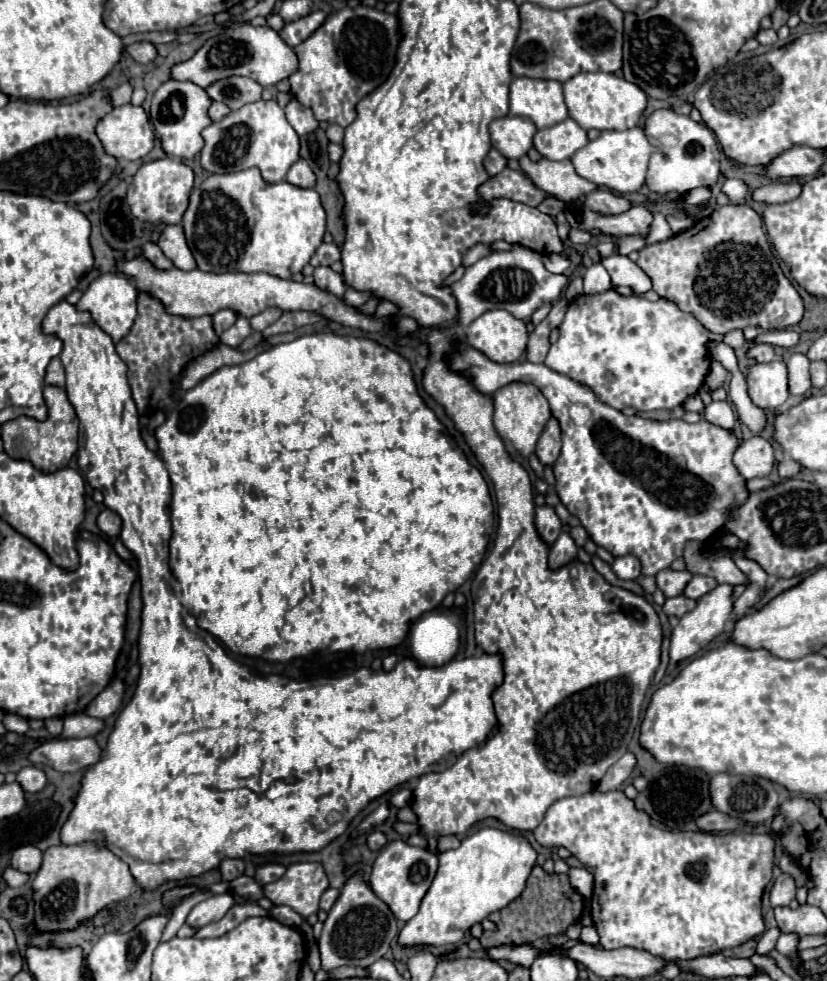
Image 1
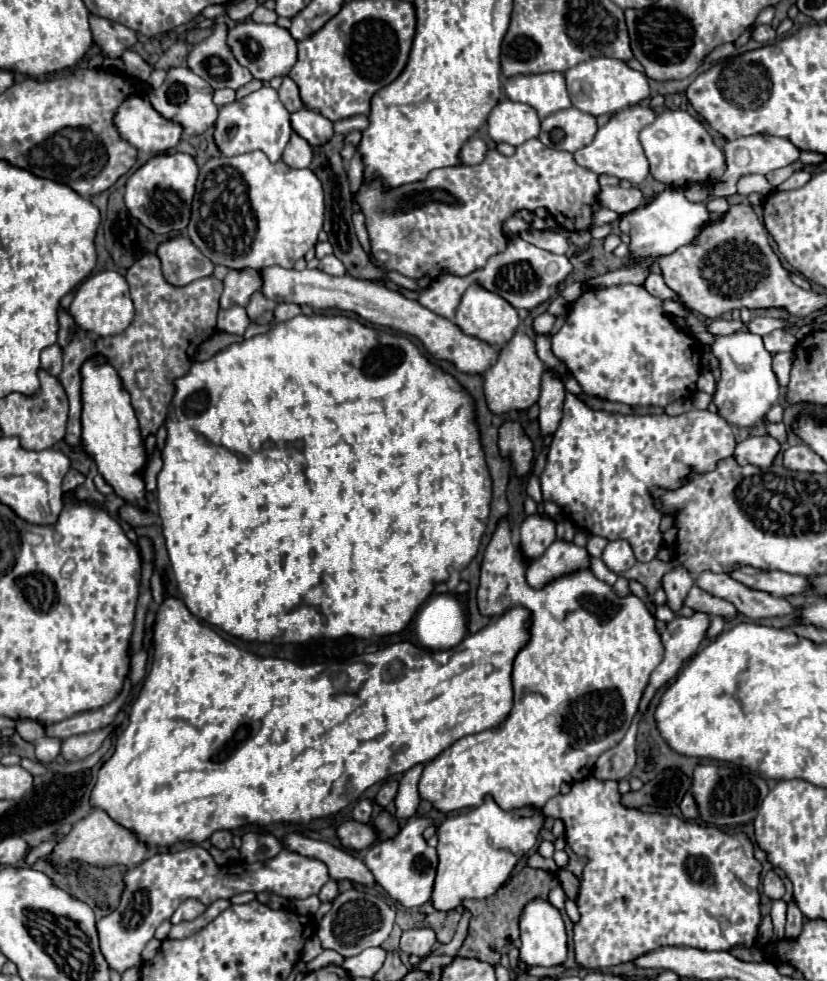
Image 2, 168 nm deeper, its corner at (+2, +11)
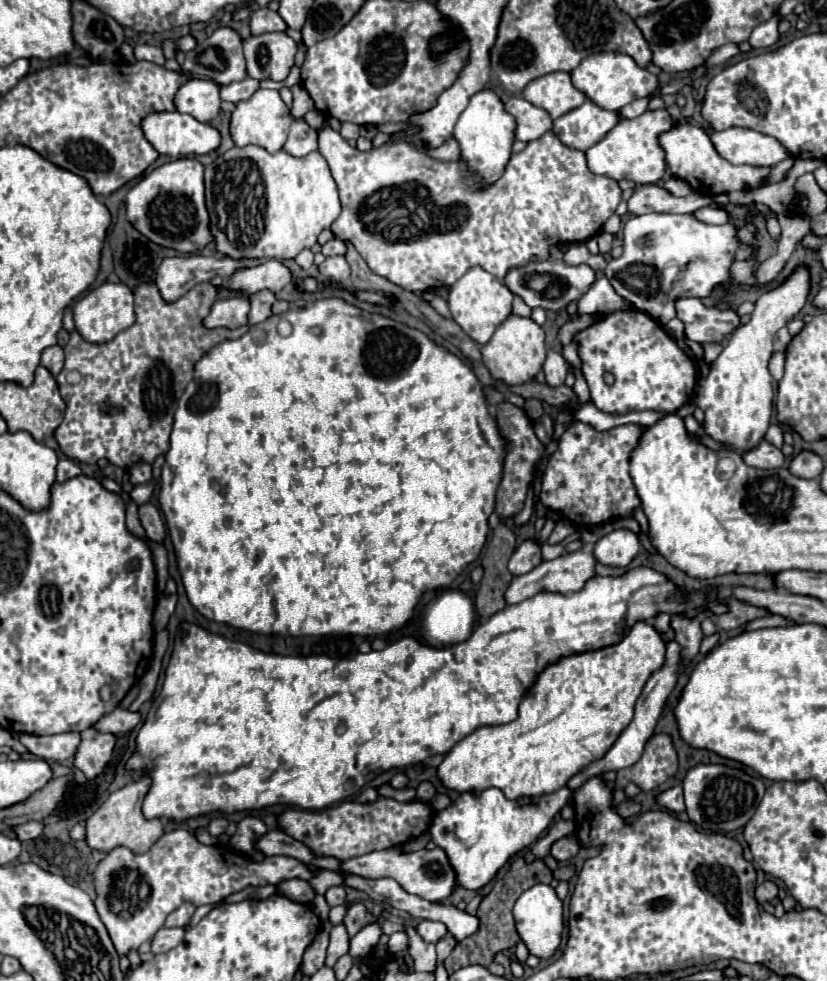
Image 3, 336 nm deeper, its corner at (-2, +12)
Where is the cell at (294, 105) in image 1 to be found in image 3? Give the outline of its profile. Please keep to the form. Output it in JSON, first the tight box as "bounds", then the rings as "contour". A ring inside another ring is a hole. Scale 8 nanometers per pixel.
{"bounds":[318,121,622,293],"contour":[[[324,121],[322,129],[318,131],[318,151],[322,153],[322,157],[326,159],[326,163],[330,165],[330,171],[332,171],[332,177],[338,185],[338,191],[340,191],[340,203],[342,203],[342,213],[340,217],[332,223],[332,231],[338,239],[348,239],[352,241],[352,245],[356,247],[356,251],[366,259],[366,263],[370,265],[370,269],[386,279],[390,279],[392,283],[408,289],[408,291],[414,291],[414,293],[422,293],[426,289],[438,289],[438,287],[450,287],[454,285],[468,269],[472,267],[482,267],[484,271],[488,271],[490,275],[498,277],[500,281],[504,279],[506,271],[510,267],[516,267],[516,265],[522,265],[526,263],[528,259],[536,257],[536,259],[546,259],[548,257],[548,247],[550,245],[556,245],[556,243],[576,243],[576,241],[586,241],[594,235],[598,235],[602,231],[602,225],[614,215],[618,203],[622,201],[622,191],[618,187],[618,183],[610,177],[604,177],[604,175],[596,175],[592,173],[588,167],[586,167],[586,157],[582,151],[578,149],[570,149],[566,145],[562,145],[550,131],[546,135],[542,135],[540,139],[536,141],[530,141],[526,145],[524,151],[516,153],[510,157],[504,173],[500,175],[498,181],[494,183],[488,183],[484,185],[482,179],[468,169],[468,165],[464,163],[446,163],[446,161],[438,161],[434,157],[430,157],[428,153],[422,153],[420,149],[416,149],[414,145],[410,143],[396,143],[396,145],[382,145],[382,147],[376,147],[368,153],[360,153],[356,147],[350,147],[346,139],[342,139],[342,135],[338,131],[334,131],[330,127],[328,121]]]}

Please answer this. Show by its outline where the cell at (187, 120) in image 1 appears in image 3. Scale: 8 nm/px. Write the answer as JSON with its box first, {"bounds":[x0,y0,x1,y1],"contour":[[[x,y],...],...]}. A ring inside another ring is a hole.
{"bounds":[174,79,220,123],"contour":[[[188,79],[174,97],[174,105],[180,113],[188,113],[202,123],[208,123],[220,113],[218,85],[208,79]]]}

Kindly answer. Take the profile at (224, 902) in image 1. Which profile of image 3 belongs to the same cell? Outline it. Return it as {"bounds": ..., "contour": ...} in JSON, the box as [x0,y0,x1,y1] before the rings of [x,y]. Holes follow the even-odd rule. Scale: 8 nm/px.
{"bounds":[166,901,196,927],"contour":[[[188,901],[182,903],[176,911],[172,911],[168,915],[166,927],[184,927],[184,925],[188,925],[190,923],[190,917],[194,915],[194,911],[196,911],[196,907],[192,903],[188,903]]]}

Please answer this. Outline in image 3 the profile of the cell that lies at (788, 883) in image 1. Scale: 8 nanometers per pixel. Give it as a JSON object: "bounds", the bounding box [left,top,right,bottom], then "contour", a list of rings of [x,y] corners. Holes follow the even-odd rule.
{"bounds":[756,879,778,903],"contour":[[[766,879],[762,885],[756,887],[756,899],[758,903],[766,903],[778,895],[778,885],[772,879]]]}

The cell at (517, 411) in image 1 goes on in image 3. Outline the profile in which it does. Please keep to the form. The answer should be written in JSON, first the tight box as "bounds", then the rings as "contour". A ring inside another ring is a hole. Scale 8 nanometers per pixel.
{"bounds":[482,315,548,385],"contour":[[[510,315],[492,335],[492,339],[482,347],[482,363],[490,371],[490,377],[506,385],[524,385],[534,381],[542,371],[548,347],[544,343],[544,331],[532,319]]]}

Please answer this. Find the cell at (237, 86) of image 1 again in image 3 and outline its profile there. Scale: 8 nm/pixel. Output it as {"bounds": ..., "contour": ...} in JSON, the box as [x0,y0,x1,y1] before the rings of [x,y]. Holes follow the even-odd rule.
{"bounds":[182,27,248,85],"contour":[[[218,27],[206,41],[186,53],[182,67],[196,77],[210,79],[218,85],[228,85],[248,77],[242,39],[230,27]]]}

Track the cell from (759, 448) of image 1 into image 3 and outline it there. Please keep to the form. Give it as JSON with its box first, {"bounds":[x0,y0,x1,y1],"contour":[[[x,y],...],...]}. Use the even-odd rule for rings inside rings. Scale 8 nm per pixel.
{"bounds":[742,441,784,469],"contour":[[[760,441],[756,447],[744,451],[742,457],[748,465],[758,467],[758,469],[774,469],[774,467],[782,467],[784,463],[782,451],[768,441]]]}

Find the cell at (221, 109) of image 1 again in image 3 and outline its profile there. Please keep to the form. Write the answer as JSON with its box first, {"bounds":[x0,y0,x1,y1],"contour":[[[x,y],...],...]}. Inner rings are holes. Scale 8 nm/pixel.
{"bounds":[220,77,258,103],"contour":[[[246,77],[242,81],[236,81],[236,83],[230,83],[226,87],[220,87],[220,99],[238,103],[238,101],[250,99],[256,89],[258,89],[258,81],[252,79],[252,77]]]}

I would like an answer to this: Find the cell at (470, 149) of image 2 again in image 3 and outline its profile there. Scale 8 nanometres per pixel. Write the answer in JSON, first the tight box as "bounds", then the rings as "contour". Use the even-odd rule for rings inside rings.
{"bounds":[428,137,460,161],"contour":[[[452,137],[448,139],[442,147],[436,147],[436,149],[430,149],[428,151],[434,159],[440,159],[440,161],[460,161],[460,145],[458,141]]]}

